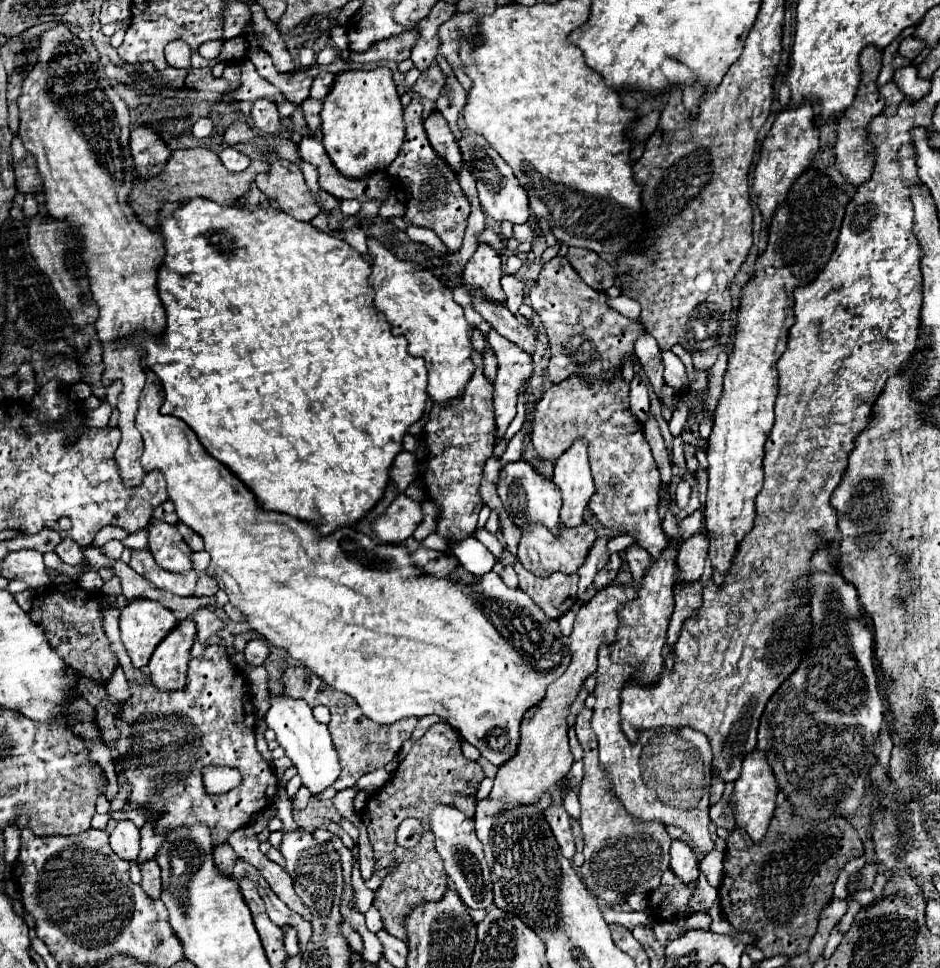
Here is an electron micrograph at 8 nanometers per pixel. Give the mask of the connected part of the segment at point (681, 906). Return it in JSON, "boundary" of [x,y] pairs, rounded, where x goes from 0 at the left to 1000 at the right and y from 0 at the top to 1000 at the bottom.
{"boundary":[[[707,900],[703,908],[703,916],[690,925],[695,947],[727,951],[733,945],[731,931],[737,925],[737,918],[739,918],[739,912],[729,914],[724,908],[716,904],[716,900]]]}

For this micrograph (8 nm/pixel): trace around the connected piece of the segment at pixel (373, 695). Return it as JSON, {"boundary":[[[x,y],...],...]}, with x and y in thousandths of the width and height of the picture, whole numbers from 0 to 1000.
{"boundary":[[[156,392],[154,402],[152,402],[148,412],[148,427],[146,427],[146,443],[150,445],[150,451],[152,451],[152,458],[154,458],[150,480],[152,480],[154,487],[163,487],[163,485],[173,487],[176,497],[178,497],[178,509],[180,509],[180,515],[184,518],[184,522],[186,522],[186,528],[188,528],[190,536],[216,555],[218,569],[224,571],[224,582],[220,586],[220,592],[231,598],[235,608],[239,608],[239,613],[244,617],[244,623],[261,635],[265,648],[269,652],[273,652],[276,656],[280,656],[290,668],[303,670],[312,681],[320,683],[329,693],[339,697],[348,708],[352,708],[359,714],[365,714],[365,716],[373,718],[380,724],[380,728],[384,730],[384,735],[395,745],[412,749],[412,747],[420,747],[429,741],[437,741],[437,739],[450,741],[450,739],[463,737],[463,739],[471,741],[482,753],[486,753],[495,761],[495,765],[505,770],[512,776],[512,780],[516,784],[520,784],[527,792],[531,792],[533,788],[544,784],[544,780],[550,776],[552,747],[554,747],[556,737],[580,720],[582,708],[588,706],[593,699],[597,699],[599,693],[603,691],[605,683],[607,683],[605,660],[597,656],[593,642],[584,639],[556,611],[552,611],[550,606],[539,606],[533,600],[533,596],[524,590],[514,594],[512,602],[503,604],[503,606],[493,604],[493,602],[484,602],[478,596],[461,598],[461,596],[448,594],[448,590],[444,590],[439,586],[439,582],[435,577],[435,571],[429,565],[401,561],[395,555],[378,549],[376,544],[363,544],[363,546],[356,546],[354,551],[344,555],[341,544],[337,540],[327,540],[327,538],[320,538],[320,536],[310,534],[305,530],[278,526],[273,513],[269,511],[269,507],[261,499],[256,499],[256,495],[252,491],[248,491],[239,480],[235,480],[227,472],[222,472],[222,468],[218,466],[218,462],[210,454],[210,449],[203,445],[203,441],[197,435],[193,435],[188,431],[173,431],[169,427],[173,411],[174,407],[171,399]]]}

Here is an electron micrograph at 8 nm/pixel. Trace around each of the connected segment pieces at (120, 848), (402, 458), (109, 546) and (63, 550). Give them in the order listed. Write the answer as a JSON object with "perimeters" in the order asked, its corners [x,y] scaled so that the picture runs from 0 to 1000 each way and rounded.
{"perimeters":[[[[124,848],[124,854],[116,861],[118,877],[133,889],[144,889],[148,883],[148,856],[141,848]]],[[[427,466],[422,468],[418,482],[414,485],[414,493],[418,499],[422,499],[424,507],[431,507],[431,503],[435,503],[435,499],[439,499],[444,491],[444,474],[439,468],[435,466]]],[[[118,557],[116,561],[112,561],[110,563],[110,569],[118,575],[118,577],[127,577],[129,575],[129,571],[131,571],[131,561],[129,559],[124,559],[124,557]]],[[[67,557],[61,565],[59,565],[59,571],[65,575],[67,582],[71,584],[86,584],[90,580],[88,571],[86,571],[86,565],[82,561],[78,561],[76,557]]]]}

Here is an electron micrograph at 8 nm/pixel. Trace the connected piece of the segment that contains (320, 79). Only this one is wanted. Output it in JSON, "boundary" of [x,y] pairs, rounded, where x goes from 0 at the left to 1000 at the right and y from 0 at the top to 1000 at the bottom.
{"boundary":[[[339,75],[339,77],[333,82],[333,88],[331,88],[331,96],[329,96],[329,100],[341,104],[341,102],[350,96],[354,80],[356,80],[354,75]]]}

